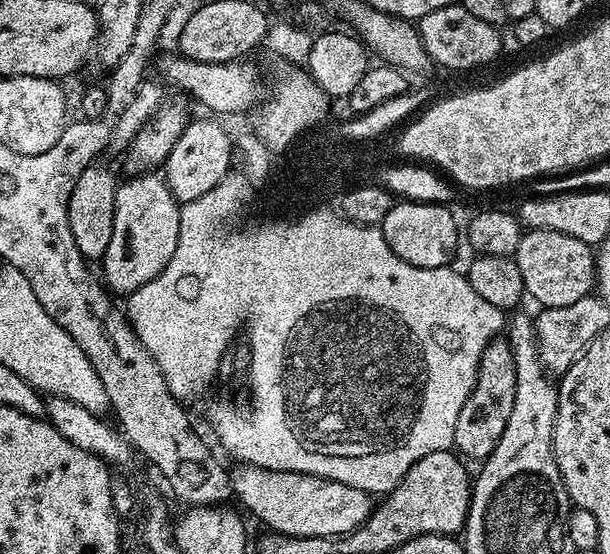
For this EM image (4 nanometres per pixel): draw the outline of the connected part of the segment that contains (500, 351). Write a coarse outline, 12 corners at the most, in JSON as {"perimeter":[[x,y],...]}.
{"perimeter":[[497,335],[457,415],[454,448],[479,463],[513,415],[517,367]]}

